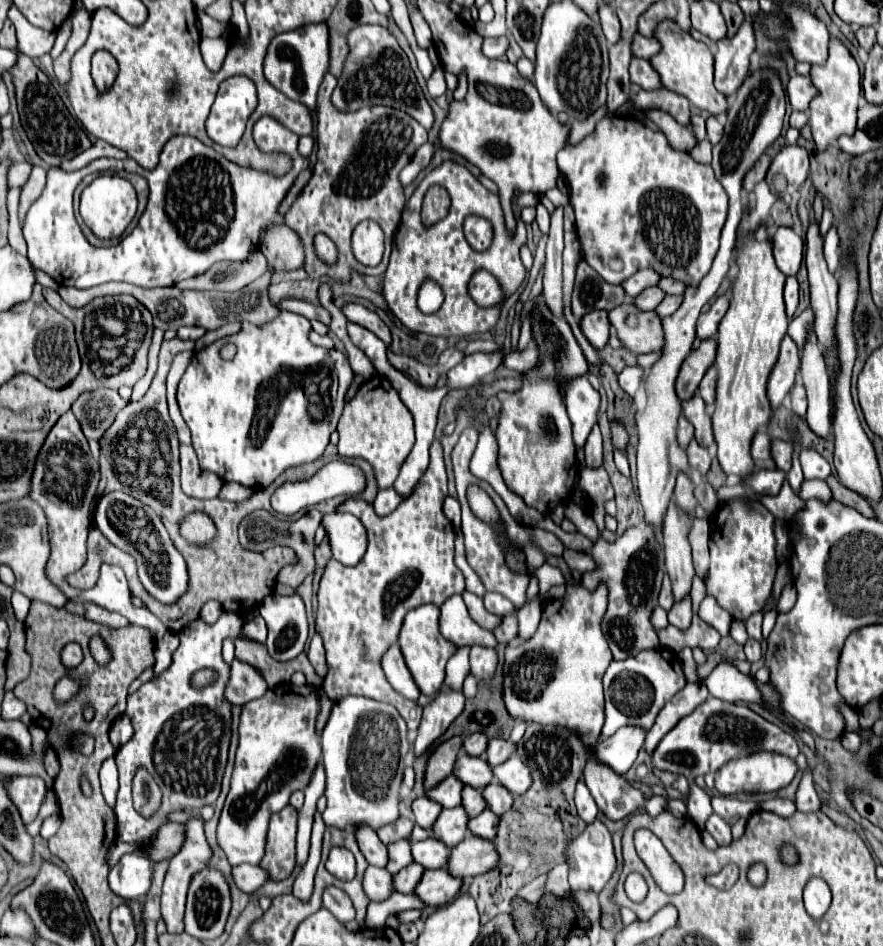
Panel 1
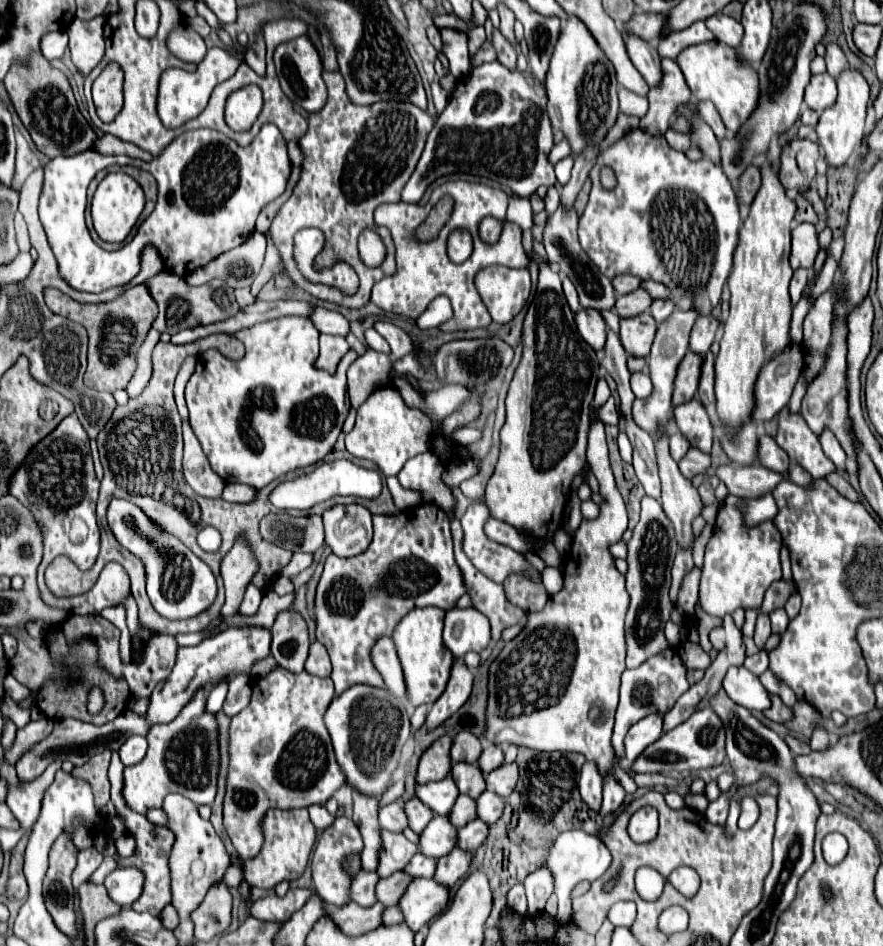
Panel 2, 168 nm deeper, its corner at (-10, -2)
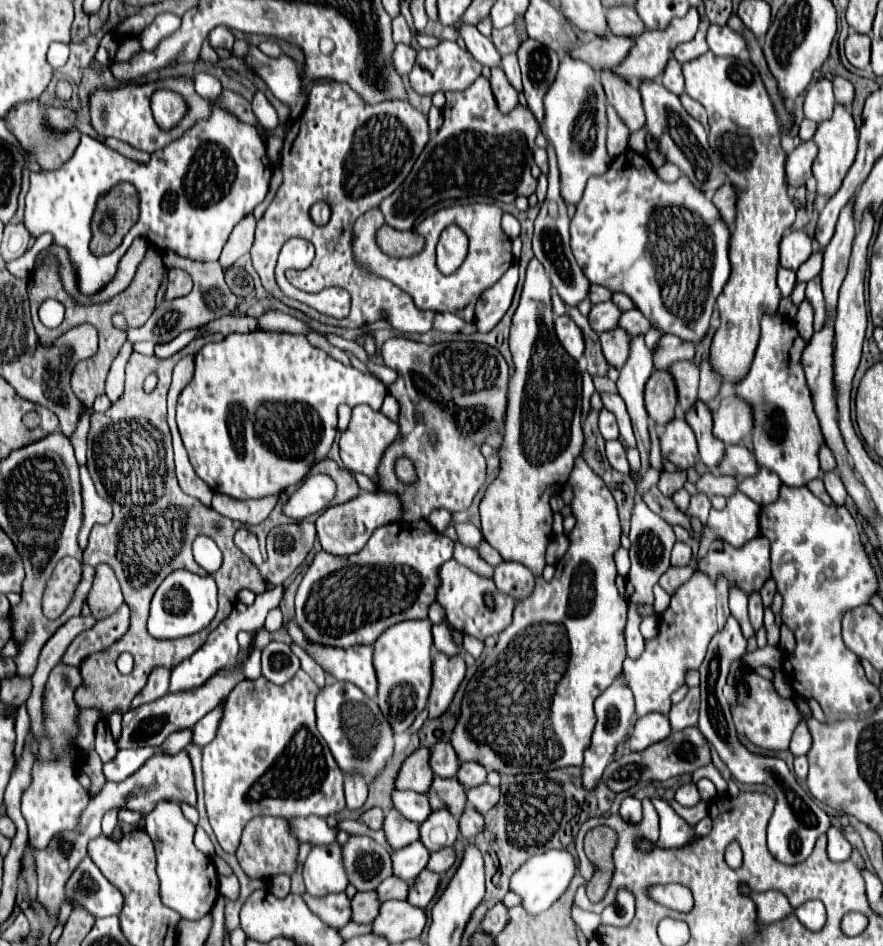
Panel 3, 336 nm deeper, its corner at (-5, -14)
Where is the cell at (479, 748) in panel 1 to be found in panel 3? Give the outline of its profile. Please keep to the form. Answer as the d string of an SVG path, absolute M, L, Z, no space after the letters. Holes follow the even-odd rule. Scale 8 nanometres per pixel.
M437 743L431 747L431 767L433 773L439 777L457 775L457 767L461 767L461 761L457 759L457 753L453 751L451 743Z

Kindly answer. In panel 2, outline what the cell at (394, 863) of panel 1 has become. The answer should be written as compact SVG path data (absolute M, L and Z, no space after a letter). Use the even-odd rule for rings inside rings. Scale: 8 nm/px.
M380 829L380 837L382 851L378 851L376 873L380 877L388 877L396 871L402 871L402 867L414 857L416 845L410 843L402 833L392 833L386 829Z

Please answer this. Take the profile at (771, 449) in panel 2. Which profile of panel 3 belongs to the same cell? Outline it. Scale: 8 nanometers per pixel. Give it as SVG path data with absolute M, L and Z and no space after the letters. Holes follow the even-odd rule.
M727 445L725 459L719 469L723 475L733 475L739 479L757 475L757 469L761 469L761 465L757 463L757 459L753 459L753 453L745 445Z

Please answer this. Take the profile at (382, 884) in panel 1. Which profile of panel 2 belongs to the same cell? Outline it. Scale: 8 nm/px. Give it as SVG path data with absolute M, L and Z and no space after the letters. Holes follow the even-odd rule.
M358 871L350 885L350 901L358 903L360 907L372 907L376 903L374 899L374 883L378 881L376 873Z

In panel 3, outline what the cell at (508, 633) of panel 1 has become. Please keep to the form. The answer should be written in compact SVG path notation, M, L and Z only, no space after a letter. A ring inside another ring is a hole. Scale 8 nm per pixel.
M449 559L439 573L441 573L441 587L437 601L447 609L447 619L453 629L465 635L473 635L479 641L485 641L487 637L499 635L505 627L509 627L515 599L497 591L493 579L483 579L475 575L467 567L459 565L455 559Z

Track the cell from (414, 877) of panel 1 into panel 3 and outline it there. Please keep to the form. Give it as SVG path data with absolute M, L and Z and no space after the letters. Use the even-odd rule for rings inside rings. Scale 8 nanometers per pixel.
M375 891L357 893L351 899L351 907L353 907L353 921L357 921L357 923L373 923L373 919L379 915L381 901L377 899Z

